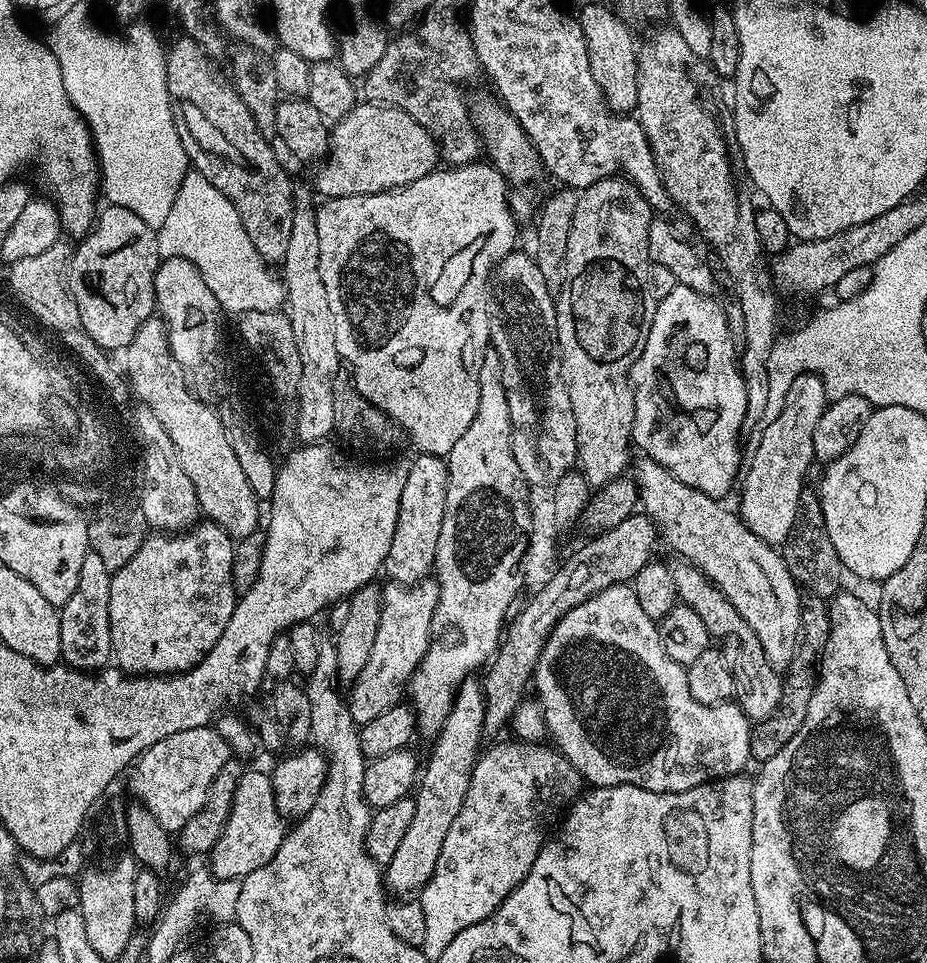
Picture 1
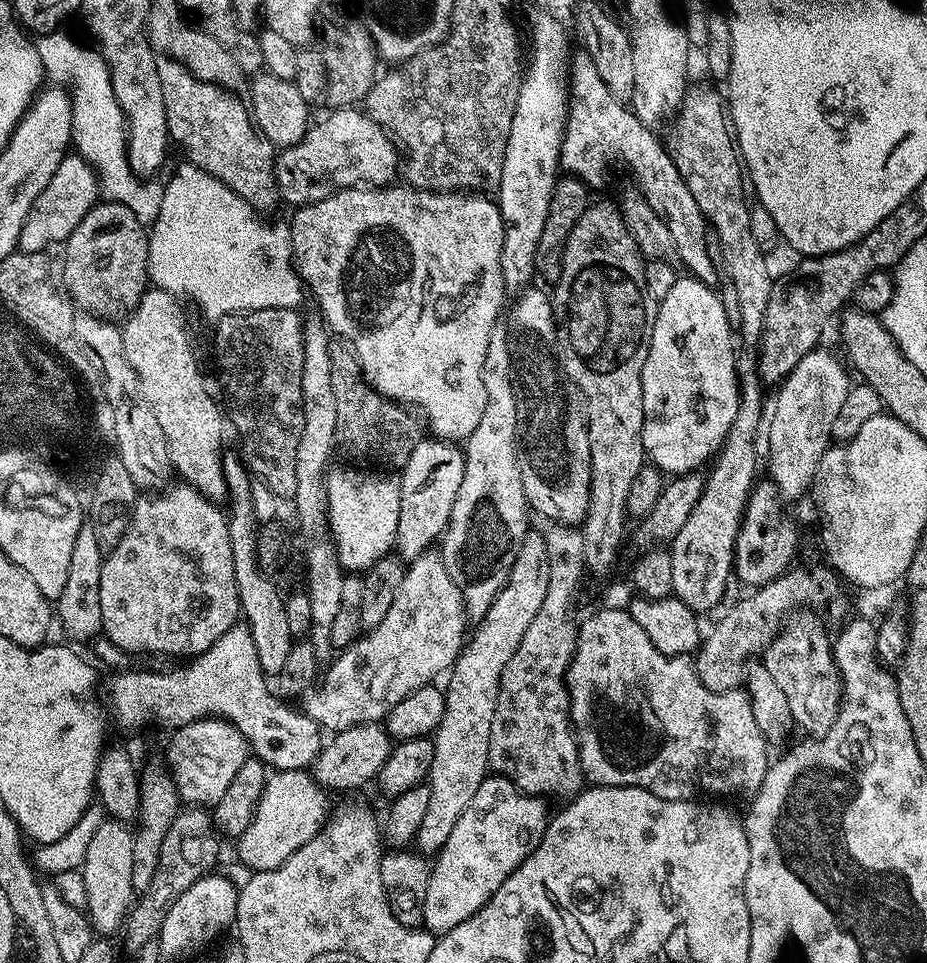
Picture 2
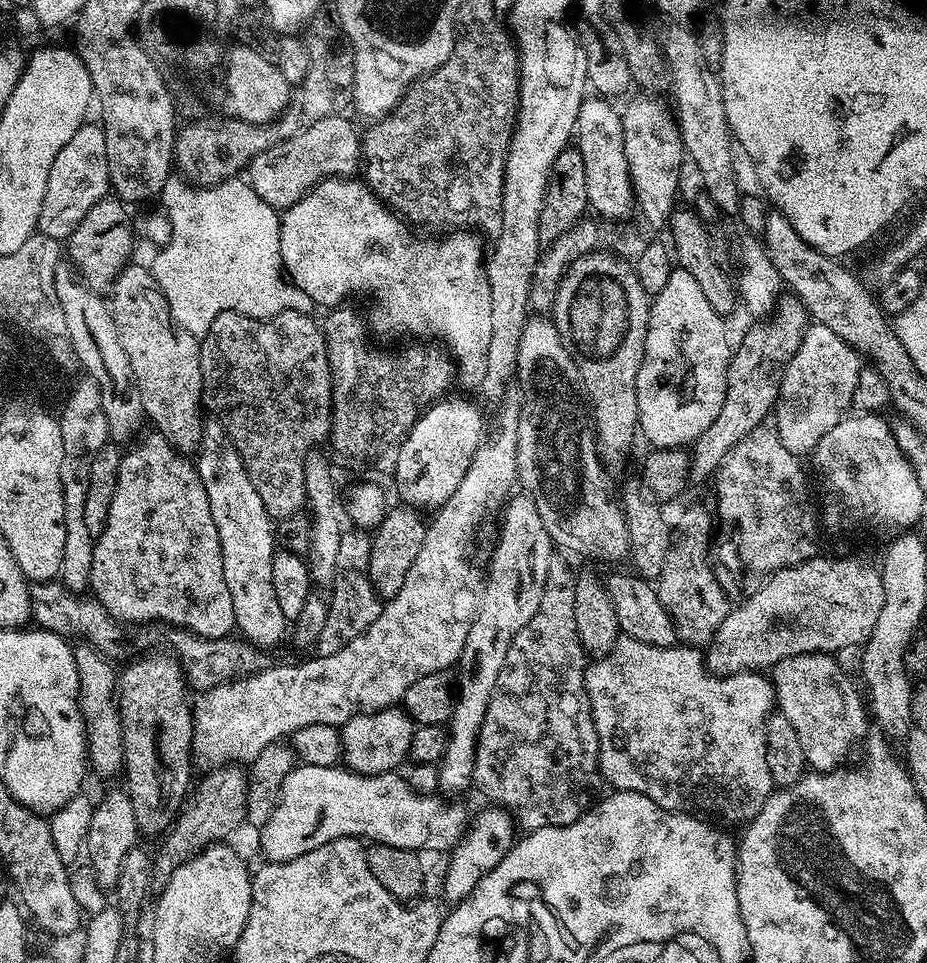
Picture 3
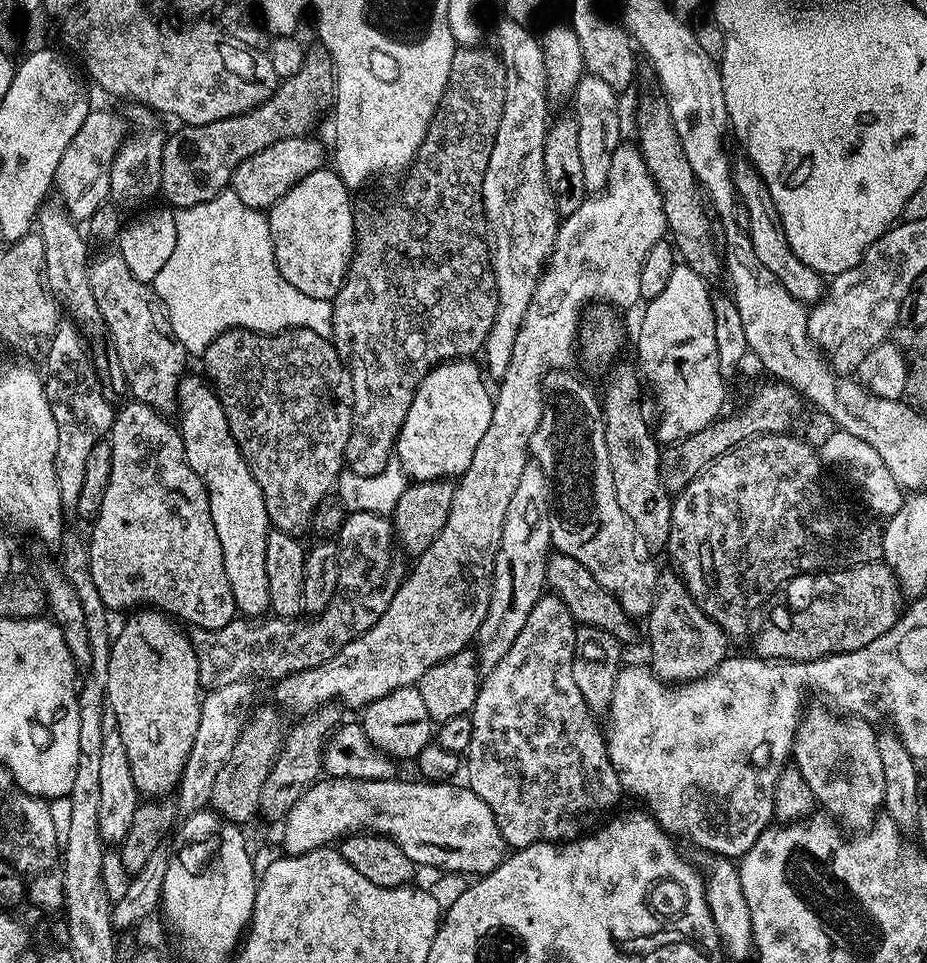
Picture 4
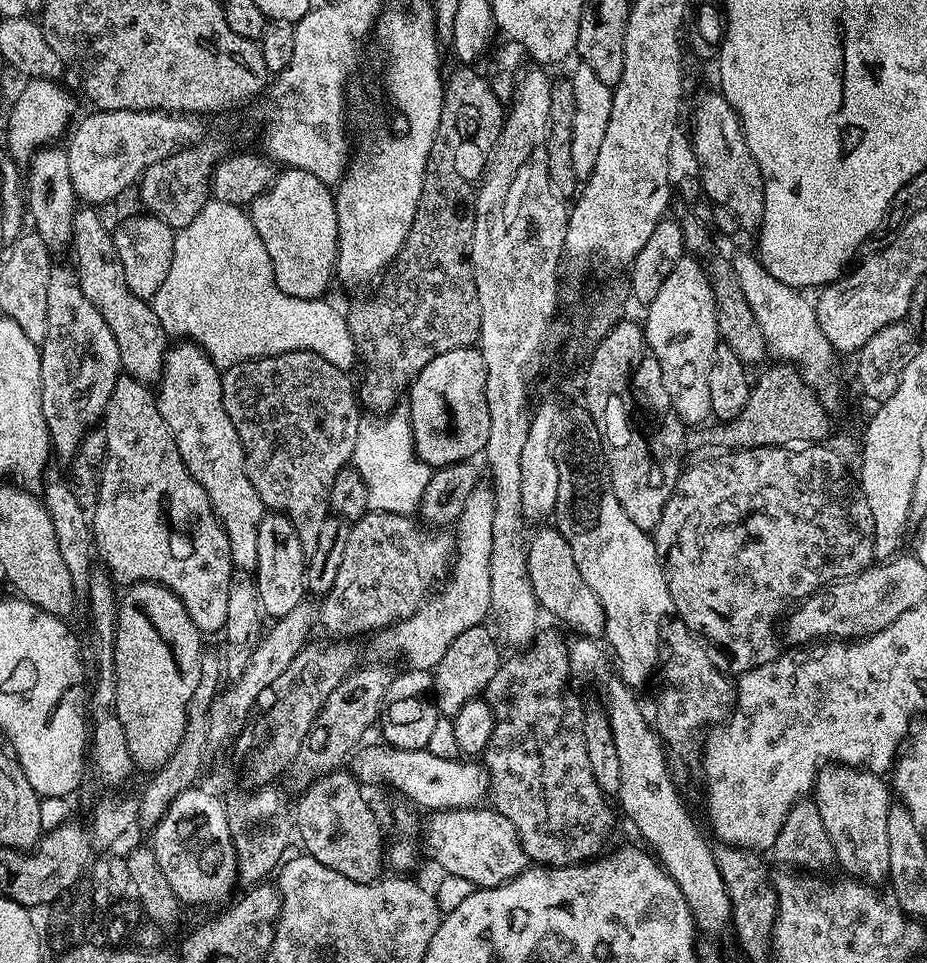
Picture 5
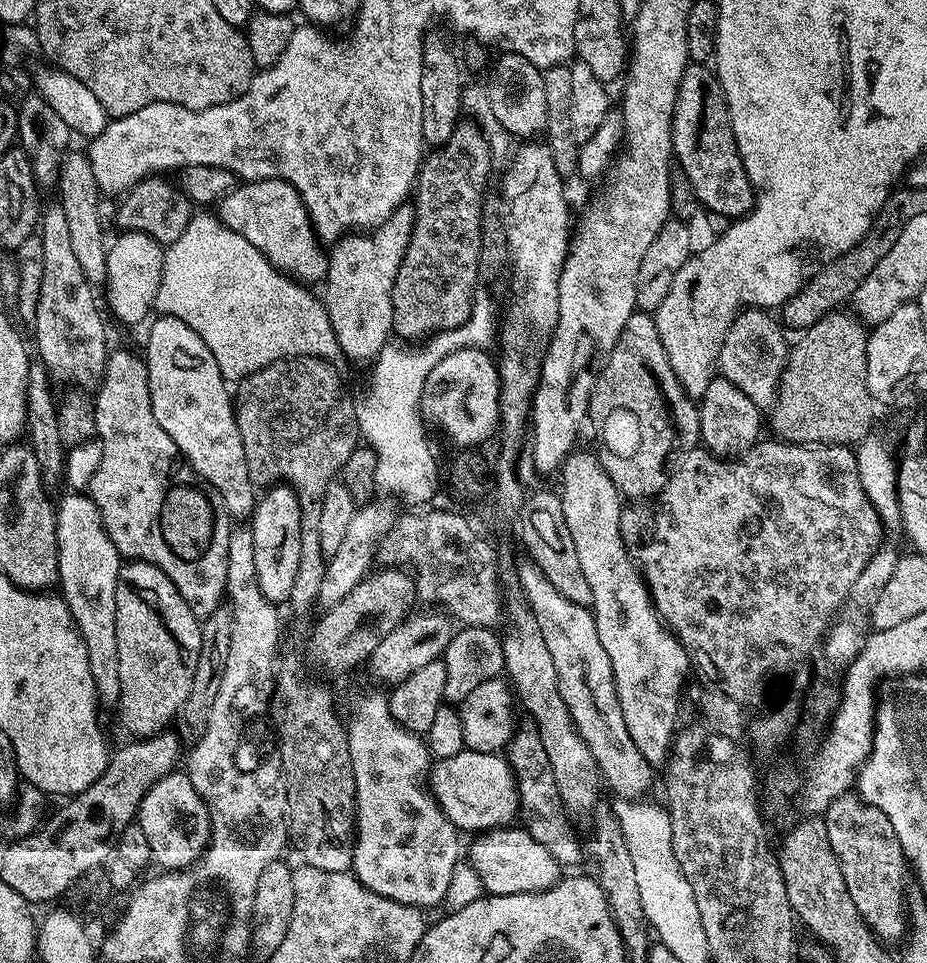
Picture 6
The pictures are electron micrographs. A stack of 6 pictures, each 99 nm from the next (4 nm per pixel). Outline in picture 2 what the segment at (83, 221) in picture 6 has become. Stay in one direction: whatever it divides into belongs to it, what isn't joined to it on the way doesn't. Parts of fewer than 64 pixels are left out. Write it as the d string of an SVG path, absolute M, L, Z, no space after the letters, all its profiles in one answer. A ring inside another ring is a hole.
M149 287L138 302L136 311L123 321L122 331L126 358L130 366L134 366L134 374L138 374L138 386L142 390L142 398L154 409L158 423L162 425L162 434L166 434L168 453L175 475L183 483L194 487L213 502L220 502L229 495L224 473L224 428L226 432L226 412L214 397L208 393L208 384L200 373L200 364L196 361L196 352L192 349L192 340L188 337L188 328L180 317L181 301L172 293Z

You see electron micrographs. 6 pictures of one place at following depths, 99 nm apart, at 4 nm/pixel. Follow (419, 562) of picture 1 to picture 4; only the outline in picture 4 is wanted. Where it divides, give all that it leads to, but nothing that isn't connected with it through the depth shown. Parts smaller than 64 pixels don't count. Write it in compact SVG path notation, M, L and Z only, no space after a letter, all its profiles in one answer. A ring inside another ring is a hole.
M472 358L446 360L432 368L417 386L394 453L409 481L459 478L470 466L474 450L478 450L478 442L490 426L494 403L493 393L484 385L481 365L476 362Z

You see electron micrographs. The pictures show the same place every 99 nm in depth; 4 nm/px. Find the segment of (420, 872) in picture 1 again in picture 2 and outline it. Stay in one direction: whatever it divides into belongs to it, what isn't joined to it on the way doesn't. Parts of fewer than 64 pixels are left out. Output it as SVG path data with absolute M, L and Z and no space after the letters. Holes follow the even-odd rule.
M536 530L529 531L520 544L516 561L502 590L494 598L490 610L486 610L486 614L475 625L476 629L473 632L471 629L464 647L460 649L460 655L456 657L447 673L448 684L446 683L444 688L446 714L442 714L442 722L431 737L434 742L434 762L430 766L430 774L426 781L430 786L430 802L426 814L422 817L422 826L418 826L418 834L414 841L415 847L421 853L435 854L442 850L442 846L446 846L446 838L450 838L458 818L462 818L462 813L466 811L466 806L470 806L478 786L482 786L484 777L489 775L490 722L494 722L494 710L498 706L502 670L506 670L506 662L510 662L510 658L518 650L522 634L526 634L530 622L534 622L534 614L538 614L538 606L542 606L542 598L546 598L548 579L550 579L550 562L546 558L546 542L539 531L537 533Z

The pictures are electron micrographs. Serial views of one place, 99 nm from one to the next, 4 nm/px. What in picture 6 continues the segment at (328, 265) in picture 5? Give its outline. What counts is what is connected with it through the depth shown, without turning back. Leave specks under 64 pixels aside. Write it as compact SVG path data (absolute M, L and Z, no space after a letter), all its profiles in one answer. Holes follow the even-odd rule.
M249 180L237 183L218 205L219 223L242 234L285 276L312 286L315 280L323 281L328 275L329 255L316 235L312 219L308 217L300 192L288 180Z

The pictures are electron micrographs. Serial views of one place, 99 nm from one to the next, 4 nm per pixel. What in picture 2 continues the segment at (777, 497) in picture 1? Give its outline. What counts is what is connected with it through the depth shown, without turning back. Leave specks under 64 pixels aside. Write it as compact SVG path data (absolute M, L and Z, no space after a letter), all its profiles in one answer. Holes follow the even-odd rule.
M817 346L802 357L798 366L794 366L794 370L790 370L788 377L779 385L776 409L773 412L771 409L770 419L766 424L767 475L785 501L796 500L803 492L805 495L811 489L818 462L822 462L822 454L830 447L834 417L842 402L846 402L850 387L849 369L842 363L841 357L837 356L827 352L824 346Z

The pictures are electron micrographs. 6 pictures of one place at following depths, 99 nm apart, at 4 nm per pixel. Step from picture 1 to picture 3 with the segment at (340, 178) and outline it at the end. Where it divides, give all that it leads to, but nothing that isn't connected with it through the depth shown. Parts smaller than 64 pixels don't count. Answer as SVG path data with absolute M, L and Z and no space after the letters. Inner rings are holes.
M343 115L322 118L322 122L314 122L309 128L293 131L283 144L275 144L270 150L255 156L246 169L246 179L254 194L258 194L258 198L262 198L262 202L272 208L283 210L294 206L294 202L301 200L315 184L321 184L323 180L355 177L362 168L362 144L358 136L356 140L356 132L352 129L351 122L344 119Z

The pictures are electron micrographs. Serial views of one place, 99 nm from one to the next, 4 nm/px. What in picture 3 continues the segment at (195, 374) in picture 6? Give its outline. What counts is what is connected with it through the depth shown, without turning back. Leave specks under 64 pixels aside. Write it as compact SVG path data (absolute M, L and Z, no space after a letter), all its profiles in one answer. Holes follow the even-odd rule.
M215 418L209 419L205 423L194 467L210 498L210 514L214 514L214 526L218 526L218 538L222 546L222 574L226 574L226 587L230 589L230 598L234 602L234 618L239 635L255 648L261 650L276 648L283 640L285 643L290 632L290 621L286 618L286 614L282 614L278 597L274 591L272 575L274 562L272 559L278 551L274 522L266 514L266 506L262 506L262 498L258 498L258 490L254 490L254 482L250 482L250 474L246 474L246 466L234 446L234 442L230 442L226 430Z

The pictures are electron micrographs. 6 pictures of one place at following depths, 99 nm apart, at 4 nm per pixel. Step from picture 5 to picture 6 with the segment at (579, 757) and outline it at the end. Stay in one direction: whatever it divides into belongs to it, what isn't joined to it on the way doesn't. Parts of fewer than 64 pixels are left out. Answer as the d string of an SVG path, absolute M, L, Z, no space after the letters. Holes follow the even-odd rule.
M532 726L523 728L521 727L513 735L512 741L506 749L506 759L512 768L512 773L516 775L516 788L520 792L522 824L535 840L542 842L542 846L546 846L546 850L550 850L550 854L554 855L560 865L568 868L568 866L578 863L582 856L580 840L576 837L575 830L572 829L571 822L573 823L573 821L570 819L569 813L564 811L564 803L560 801L539 732Z

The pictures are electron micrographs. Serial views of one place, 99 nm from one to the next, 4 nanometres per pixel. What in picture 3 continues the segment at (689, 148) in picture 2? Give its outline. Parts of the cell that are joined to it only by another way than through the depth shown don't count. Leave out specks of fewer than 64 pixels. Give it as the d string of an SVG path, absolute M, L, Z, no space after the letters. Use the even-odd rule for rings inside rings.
M692 512L685 518L680 532L679 528L673 531L666 566L662 566L662 574L654 581L662 606L666 606L676 624L679 639L688 646L711 644L718 626L722 626L730 610L724 588L716 581L716 572L708 561L708 531L712 524L714 528L713 517L709 516L704 512Z

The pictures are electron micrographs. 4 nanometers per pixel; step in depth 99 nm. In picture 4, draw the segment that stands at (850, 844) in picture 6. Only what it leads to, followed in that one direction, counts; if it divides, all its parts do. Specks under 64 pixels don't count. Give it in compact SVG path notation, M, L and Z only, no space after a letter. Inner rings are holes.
M827 707L811 708L803 713L800 726L796 729L796 742L792 748L794 766L802 778L806 778L806 786L810 786L819 807L827 815L839 821L845 829L853 828L853 833L863 833L876 823L884 807L886 778L882 778L882 757L878 755L876 745L878 734L872 730L873 725L861 717L837 714Z

